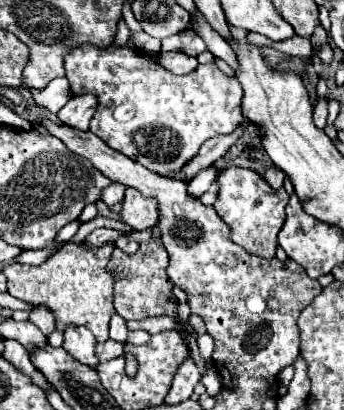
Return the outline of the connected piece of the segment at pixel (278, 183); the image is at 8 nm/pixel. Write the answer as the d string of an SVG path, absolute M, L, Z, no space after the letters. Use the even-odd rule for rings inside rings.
M268 167L266 171L262 171L262 177L272 189L280 189L284 183L284 173L278 167Z

